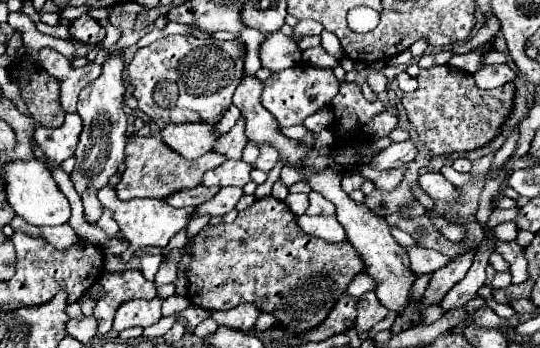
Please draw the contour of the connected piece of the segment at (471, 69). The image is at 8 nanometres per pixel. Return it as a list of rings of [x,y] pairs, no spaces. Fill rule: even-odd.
[[[493,39],[487,41],[481,51],[471,51],[467,55],[453,55],[449,65],[455,69],[461,69],[461,71],[467,71],[467,73],[475,73],[475,71],[479,71],[479,67],[483,67],[483,55],[489,51],[493,51]]]

